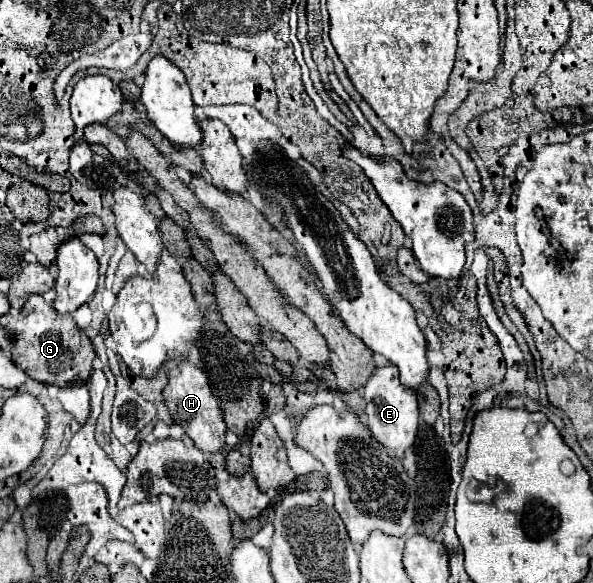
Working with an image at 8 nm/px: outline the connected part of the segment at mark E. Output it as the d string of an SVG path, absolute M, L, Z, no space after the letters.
M382 365L374 367L368 383L364 385L364 399L366 399L366 419L372 435L382 443L382 447L394 451L402 459L404 451L412 447L416 441L416 431L418 431L416 391L402 387L396 365Z

